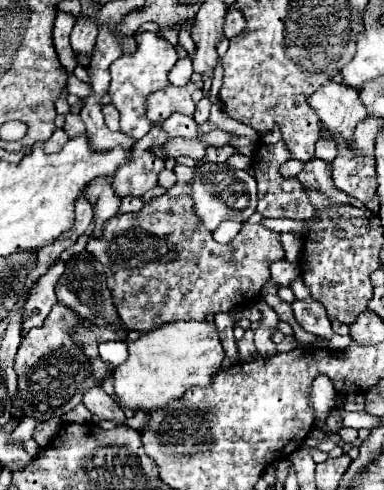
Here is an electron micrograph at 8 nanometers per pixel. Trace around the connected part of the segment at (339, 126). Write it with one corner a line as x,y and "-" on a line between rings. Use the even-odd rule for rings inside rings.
329,81
319,87
307,101
317,111
321,123
329,127
337,139
353,143
353,127
357,127
357,123
367,117
367,109
359,101
357,91

